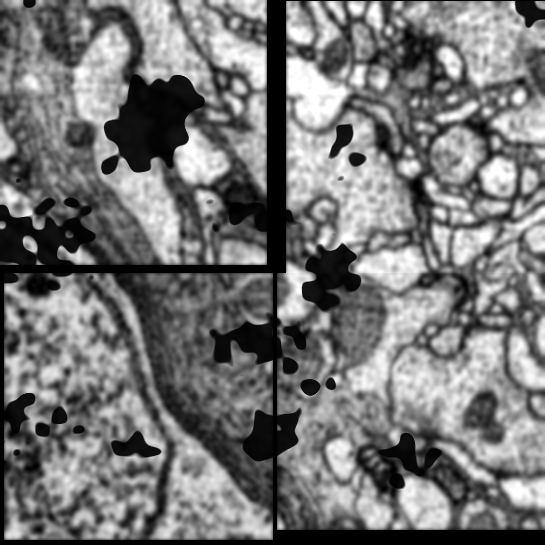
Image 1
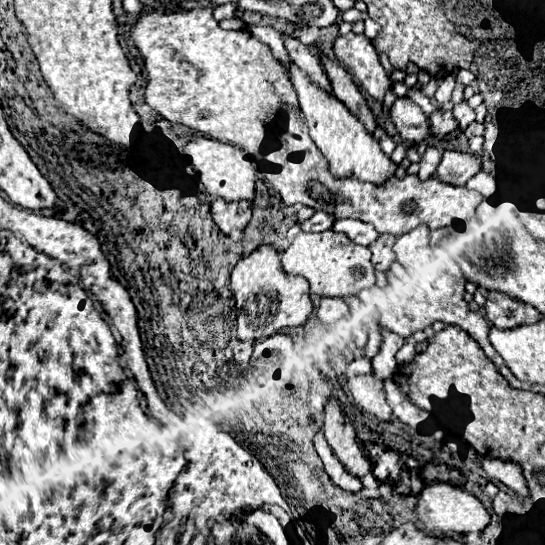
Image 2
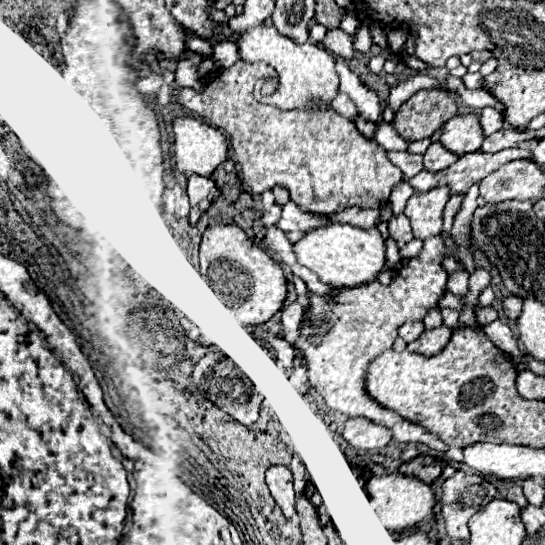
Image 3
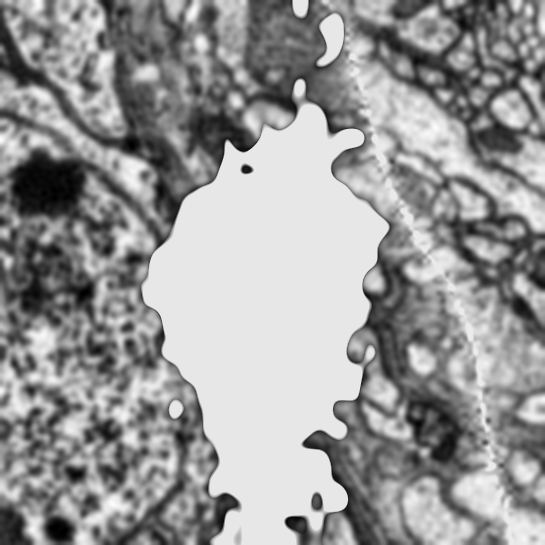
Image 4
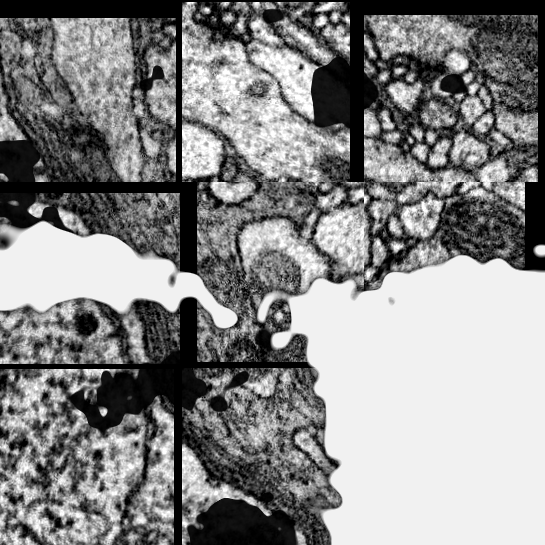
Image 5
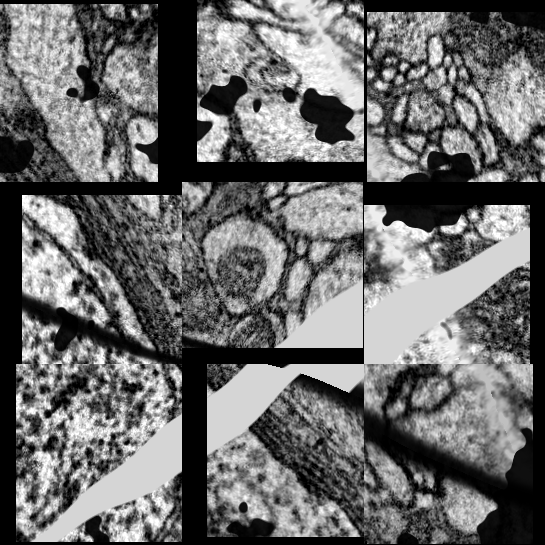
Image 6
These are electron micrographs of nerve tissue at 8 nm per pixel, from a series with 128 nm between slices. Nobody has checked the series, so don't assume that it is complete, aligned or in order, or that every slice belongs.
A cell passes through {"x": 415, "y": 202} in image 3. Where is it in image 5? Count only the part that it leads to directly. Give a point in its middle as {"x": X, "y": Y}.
{"x": 423, "y": 218}

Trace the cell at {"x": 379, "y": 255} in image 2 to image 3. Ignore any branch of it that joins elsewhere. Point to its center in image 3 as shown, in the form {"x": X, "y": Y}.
{"x": 360, "y": 218}

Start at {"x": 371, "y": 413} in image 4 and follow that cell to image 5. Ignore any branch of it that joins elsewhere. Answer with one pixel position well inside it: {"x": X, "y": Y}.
{"x": 305, "y": 441}

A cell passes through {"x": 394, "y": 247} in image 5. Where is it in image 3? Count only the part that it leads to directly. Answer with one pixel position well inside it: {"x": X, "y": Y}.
{"x": 399, "y": 226}

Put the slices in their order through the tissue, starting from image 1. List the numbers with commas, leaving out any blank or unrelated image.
1, 3, 6, 5, 2, 4

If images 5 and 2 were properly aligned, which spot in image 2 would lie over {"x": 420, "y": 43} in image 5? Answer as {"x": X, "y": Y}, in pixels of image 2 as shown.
{"x": 421, "y": 53}

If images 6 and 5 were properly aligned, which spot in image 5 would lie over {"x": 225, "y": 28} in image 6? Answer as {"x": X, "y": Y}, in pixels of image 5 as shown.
{"x": 211, "y": 61}

